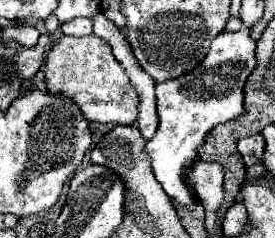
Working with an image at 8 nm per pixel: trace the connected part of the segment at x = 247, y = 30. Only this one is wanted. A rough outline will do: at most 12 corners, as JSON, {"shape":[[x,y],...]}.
{"shape":[[251,27],[222,32],[202,64],[156,84],[154,176],[192,210],[186,174],[208,134],[242,114]]}

